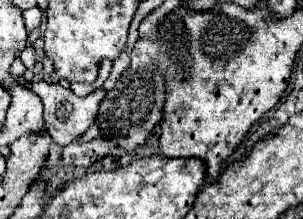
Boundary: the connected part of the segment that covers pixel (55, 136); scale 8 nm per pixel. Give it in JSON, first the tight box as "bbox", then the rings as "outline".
{"bbox":[21,81,106,146],"outline":[[[44,81],[21,82],[21,84],[36,92],[44,102],[44,122],[48,126],[48,132],[50,132],[52,140],[58,146],[68,146],[70,142],[78,140],[88,130],[88,126],[96,118],[96,112],[98,112],[98,106],[100,106],[102,98],[106,96],[106,90],[102,90],[102,88],[94,90],[92,94],[85,97],[78,97],[70,88],[64,88],[59,84],[48,84]]]}

